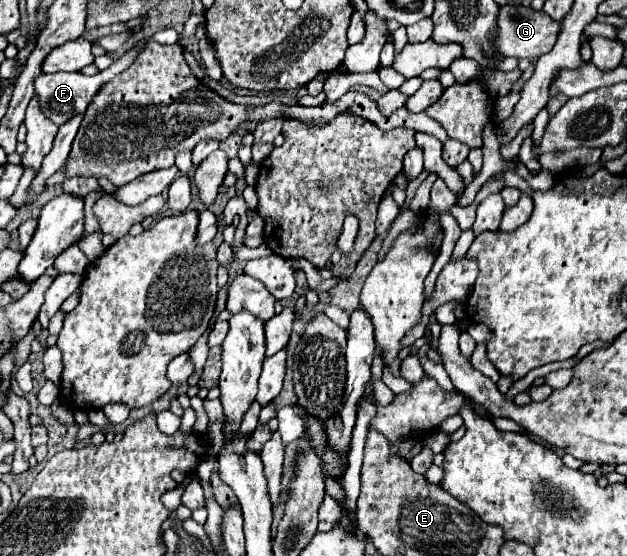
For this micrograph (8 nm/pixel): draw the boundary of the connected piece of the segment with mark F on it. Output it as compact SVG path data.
M134 49L126 51L122 55L122 59L118 59L116 63L112 63L114 67L108 67L92 77L86 77L82 73L64 73L64 71L58 71L58 73L46 73L46 75L40 75L36 79L36 93L40 97L40 107L44 111L44 115L48 115L48 119L52 119L56 125L64 125L68 119L76 117L76 115L82 115L92 99L92 95L102 87L104 81L112 79L114 75L118 75L120 71L124 71L124 67L128 67L134 59Z

